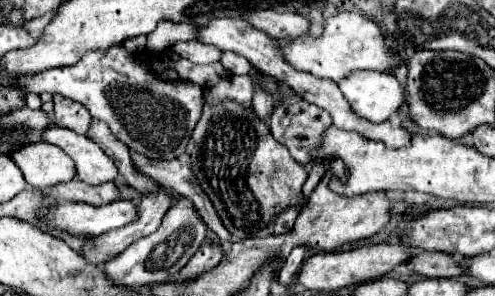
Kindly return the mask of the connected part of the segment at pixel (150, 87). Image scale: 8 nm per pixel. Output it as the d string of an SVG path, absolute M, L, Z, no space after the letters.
M123 46L107 52L89 52L75 66L45 70L43 74L19 78L27 92L63 94L81 102L91 110L91 116L107 122L111 132L131 150L147 158L171 160L185 152L191 130L197 126L203 110L203 88L193 82L165 82L157 74L139 68Z

